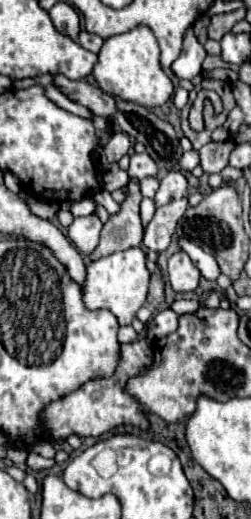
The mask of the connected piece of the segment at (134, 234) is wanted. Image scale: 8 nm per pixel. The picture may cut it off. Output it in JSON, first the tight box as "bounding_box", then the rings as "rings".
{"bounding_box":[90,179,142,259],"rings":[[[132,179],[128,183],[128,197],[122,203],[122,209],[118,215],[112,215],[108,223],[104,223],[102,233],[100,233],[100,245],[90,253],[90,259],[100,259],[116,251],[124,251],[130,247],[140,247],[142,245],[142,223],[140,223],[140,189],[138,181]]]}

